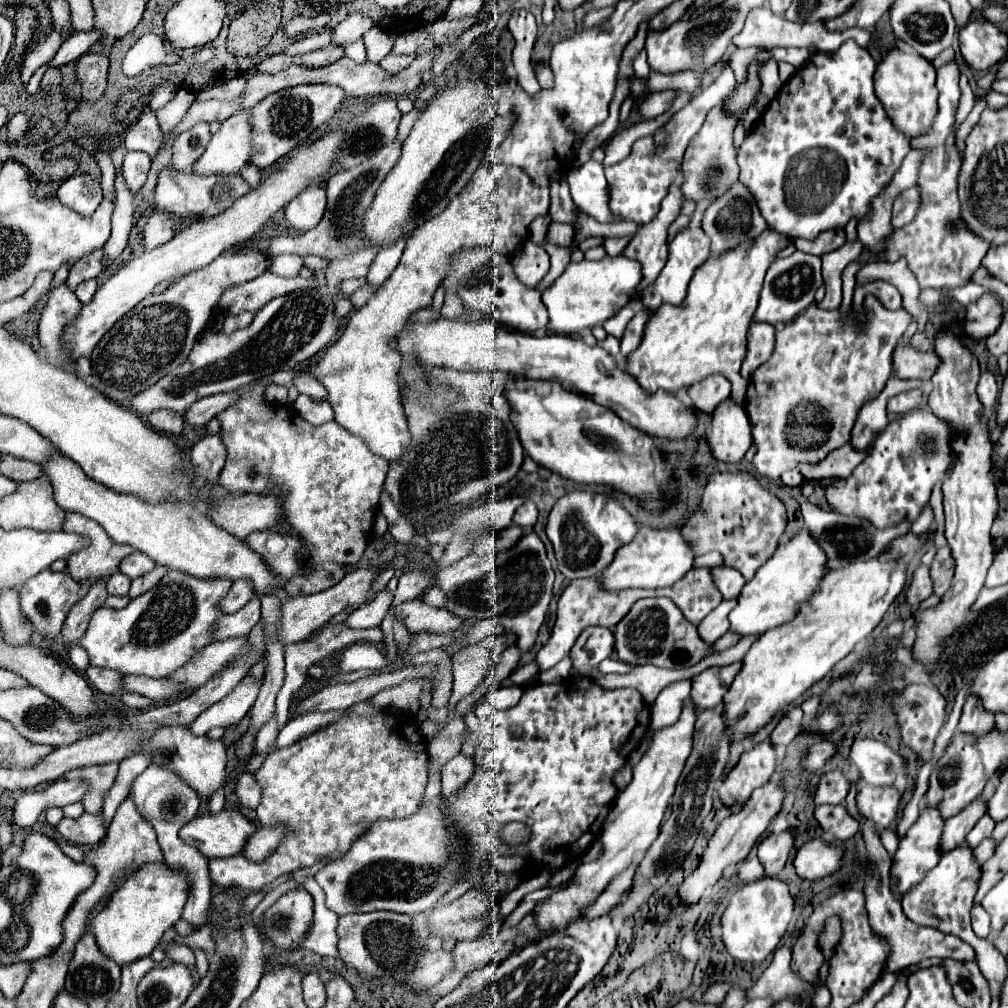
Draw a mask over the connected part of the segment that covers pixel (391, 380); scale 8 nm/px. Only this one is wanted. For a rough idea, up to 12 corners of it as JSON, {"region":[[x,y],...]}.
{"region":[[480,166],[304,372],[374,454],[410,442],[392,340],[456,252],[510,256],[548,214],[520,168]]}

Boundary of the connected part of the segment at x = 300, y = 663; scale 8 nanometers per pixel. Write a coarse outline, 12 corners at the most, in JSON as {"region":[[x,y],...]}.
{"region":[[328,624],[286,646],[286,678],[276,696],[278,728],[308,668],[356,642],[382,642],[382,630]]}

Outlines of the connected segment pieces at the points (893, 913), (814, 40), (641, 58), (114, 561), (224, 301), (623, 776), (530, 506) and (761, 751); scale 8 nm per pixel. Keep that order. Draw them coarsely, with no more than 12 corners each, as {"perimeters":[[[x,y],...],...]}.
{"perimeters":[[[862,816],[868,920],[888,940],[884,970],[924,958],[976,960],[958,936],[910,922],[888,888],[892,860]],[[754,8],[732,42],[748,46],[814,46],[834,53],[854,38],[868,46],[870,28],[830,32]],[[644,50],[634,56],[632,68],[638,78],[648,76],[650,66]],[[66,514],[66,532],[90,540],[68,558],[76,582],[96,582],[134,552],[116,544],[100,524]],[[264,272],[226,290],[220,306],[228,314],[258,312],[266,302],[312,280]],[[626,762],[614,776],[618,792],[626,788],[632,778],[632,766]],[[528,500],[516,510],[512,522],[534,526],[536,504]],[[764,740],[740,756],[718,796],[744,804],[776,770],[776,748]]]}

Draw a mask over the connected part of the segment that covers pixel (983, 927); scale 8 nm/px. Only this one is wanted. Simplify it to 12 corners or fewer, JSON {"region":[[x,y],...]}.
{"region":[[974,904],[972,930],[986,938],[990,932],[990,916],[982,904]]}

